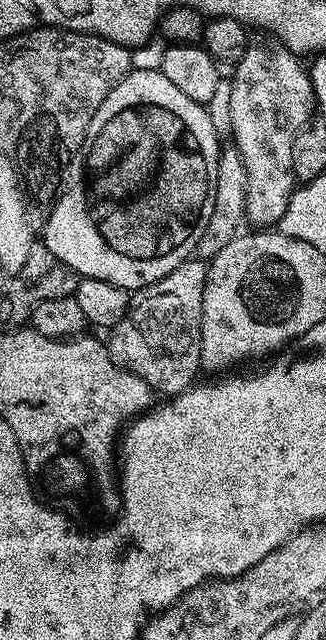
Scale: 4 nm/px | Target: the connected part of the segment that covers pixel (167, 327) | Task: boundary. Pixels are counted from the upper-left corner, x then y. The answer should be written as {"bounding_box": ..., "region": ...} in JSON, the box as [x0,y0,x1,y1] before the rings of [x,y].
{"bounding_box":[106,259,208,398],"region":[[[189,259],[170,275],[166,275],[158,283],[148,285],[145,289],[139,290],[140,297],[131,302],[126,316],[113,325],[106,344],[108,353],[126,371],[138,375],[157,394],[165,398],[175,397],[176,394],[186,391],[197,380],[196,372],[201,372],[200,364],[200,340],[202,339],[202,291],[206,287],[206,275],[208,265],[200,259]]]}

